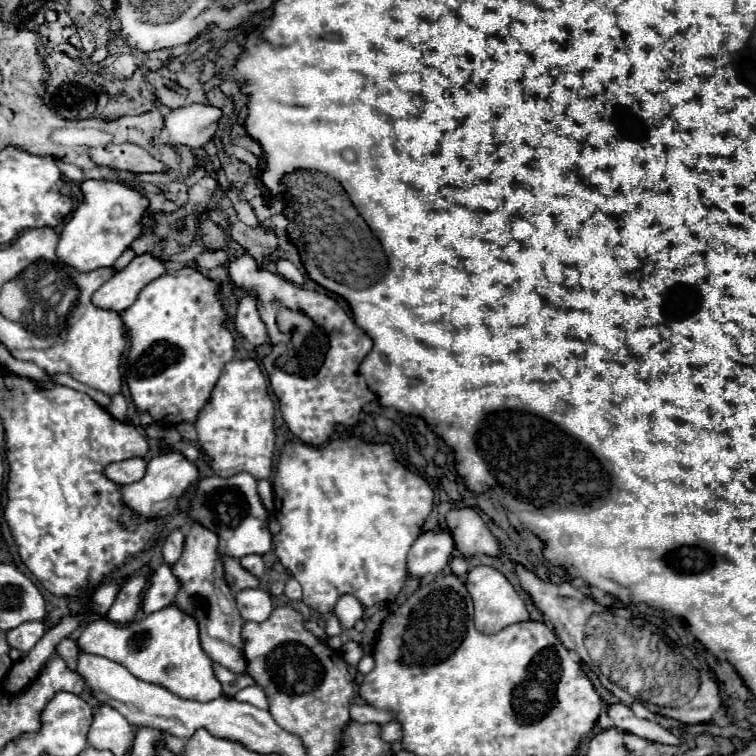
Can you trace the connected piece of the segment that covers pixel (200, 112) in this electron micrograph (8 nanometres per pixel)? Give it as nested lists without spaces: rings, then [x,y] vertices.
[[[191,104],[173,110],[165,116],[165,128],[173,144],[185,144],[189,148],[205,146],[217,132],[217,122],[223,112],[209,104]]]

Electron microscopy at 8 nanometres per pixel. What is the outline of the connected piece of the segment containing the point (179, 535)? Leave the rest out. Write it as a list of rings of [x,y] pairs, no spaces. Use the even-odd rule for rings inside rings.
[[[177,528],[169,534],[169,538],[165,540],[165,546],[163,546],[163,558],[167,564],[175,564],[183,552],[183,542],[185,542],[185,536],[183,532]]]

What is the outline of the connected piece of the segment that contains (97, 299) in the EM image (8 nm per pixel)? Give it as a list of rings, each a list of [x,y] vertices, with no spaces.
[[[151,252],[135,256],[123,270],[119,270],[109,282],[105,282],[95,294],[93,304],[99,308],[125,312],[141,292],[145,284],[159,278],[165,272],[165,262]]]

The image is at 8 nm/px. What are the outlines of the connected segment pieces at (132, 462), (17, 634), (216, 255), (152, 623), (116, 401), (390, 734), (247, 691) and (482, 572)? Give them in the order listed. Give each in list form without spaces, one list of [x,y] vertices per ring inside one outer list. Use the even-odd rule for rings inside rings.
[[[129,458],[129,460],[109,464],[105,468],[105,476],[109,480],[125,486],[125,484],[141,480],[145,476],[145,468],[147,468],[147,462],[143,458]]]
[[[33,620],[33,622],[23,622],[19,624],[17,628],[11,628],[7,632],[7,642],[11,648],[17,648],[21,654],[27,654],[35,644],[37,640],[45,634],[45,626],[43,622],[39,620]]]
[[[209,250],[209,252],[203,252],[201,256],[197,256],[197,264],[205,270],[211,270],[211,268],[217,268],[217,266],[223,266],[227,264],[231,258],[231,254],[227,250]]]
[[[173,604],[145,616],[143,620],[135,620],[129,626],[111,624],[105,618],[91,622],[81,632],[77,644],[83,652],[119,662],[133,676],[159,684],[181,698],[209,702],[221,696],[221,682],[213,672],[213,660],[199,644],[197,620]]]
[[[115,394],[115,396],[113,396],[113,402],[111,402],[111,406],[109,406],[107,410],[109,410],[111,414],[115,414],[117,420],[123,420],[125,414],[127,414],[127,398],[125,398],[123,394]]]
[[[389,722],[389,724],[385,724],[381,736],[383,736],[383,740],[387,740],[387,742],[391,742],[391,744],[393,744],[393,742],[399,742],[399,740],[403,738],[401,724],[399,724],[399,722]]]
[[[257,684],[239,690],[239,692],[235,694],[235,700],[239,700],[239,702],[247,702],[247,704],[253,704],[253,706],[257,706],[257,708],[267,710],[267,696],[265,696],[263,688],[259,688]]]
[[[475,566],[473,570],[469,570],[465,586],[473,598],[473,604],[475,604],[475,628],[479,632],[495,634],[509,624],[515,624],[515,622],[529,618],[525,602],[517,596],[517,592],[509,584],[509,580],[493,566]]]

